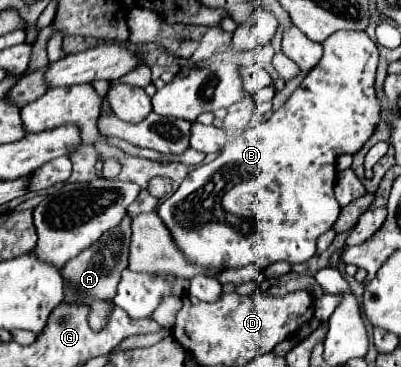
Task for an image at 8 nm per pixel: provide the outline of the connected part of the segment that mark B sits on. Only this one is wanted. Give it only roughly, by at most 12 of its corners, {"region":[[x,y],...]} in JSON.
{"region":[[332,34],[266,122],[158,206],[202,266],[300,264],[338,154],[380,122],[378,48]]}

